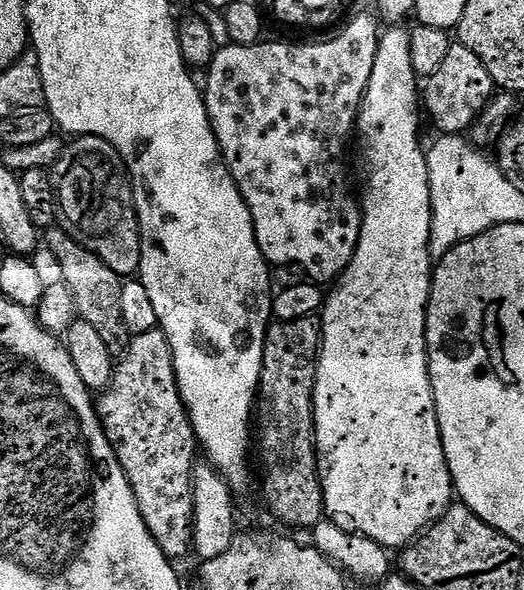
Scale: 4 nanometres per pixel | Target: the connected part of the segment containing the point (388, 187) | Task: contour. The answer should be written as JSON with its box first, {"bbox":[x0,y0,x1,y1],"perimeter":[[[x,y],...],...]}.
{"bbox":[311,24,453,548],"perimeter":[[[399,24],[379,39],[377,56],[373,60],[373,72],[369,76],[367,91],[359,105],[357,127],[359,126],[359,146],[363,149],[363,174],[367,183],[363,186],[361,198],[361,221],[359,223],[359,243],[353,260],[341,277],[330,287],[321,311],[321,337],[319,353],[315,364],[315,387],[311,393],[311,413],[315,419],[315,460],[319,469],[319,487],[323,490],[323,513],[330,521],[337,523],[350,534],[361,534],[372,538],[385,548],[402,548],[415,541],[432,522],[436,522],[453,502],[451,473],[445,460],[443,441],[439,431],[439,421],[435,415],[435,401],[431,391],[431,377],[427,371],[427,302],[431,299],[431,189],[425,146],[419,143],[419,118],[415,115],[417,106],[417,75],[411,60],[411,30]]]}

